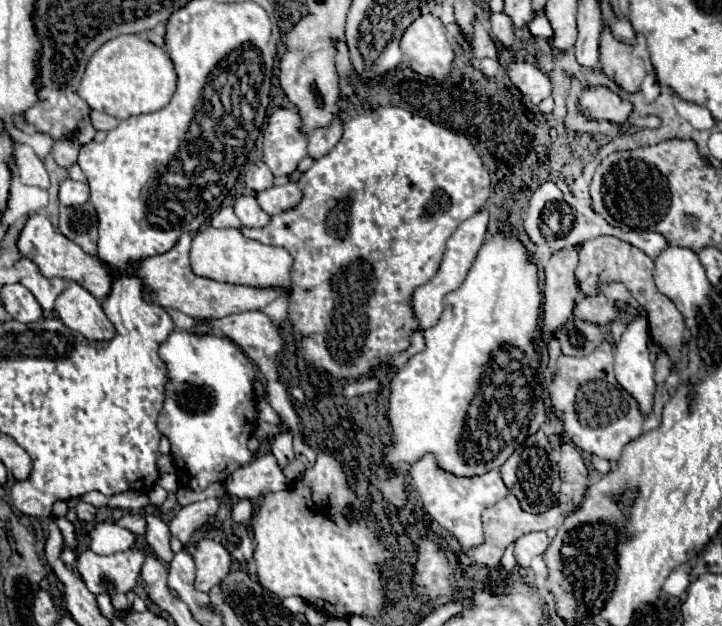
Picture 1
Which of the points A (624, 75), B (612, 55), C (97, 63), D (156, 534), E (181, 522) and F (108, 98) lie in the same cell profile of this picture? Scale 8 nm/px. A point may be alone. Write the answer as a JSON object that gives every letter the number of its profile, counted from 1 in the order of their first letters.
{"A":1,"B":1,"C":2,"D":3,"E":4,"F":2}

